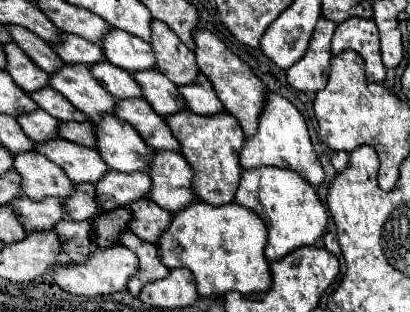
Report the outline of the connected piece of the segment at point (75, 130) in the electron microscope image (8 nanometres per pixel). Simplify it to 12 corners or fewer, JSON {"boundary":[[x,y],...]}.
{"boundary":[[91,121],[61,123],[67,141],[97,147]]}

